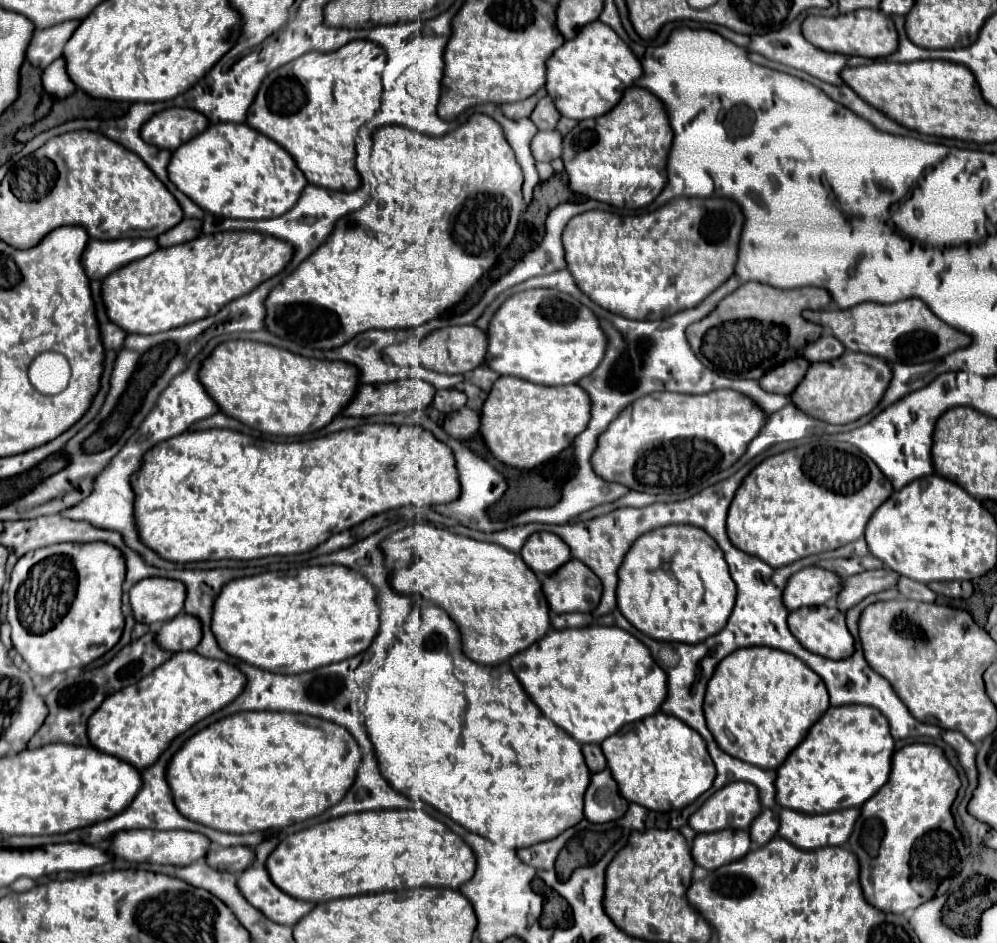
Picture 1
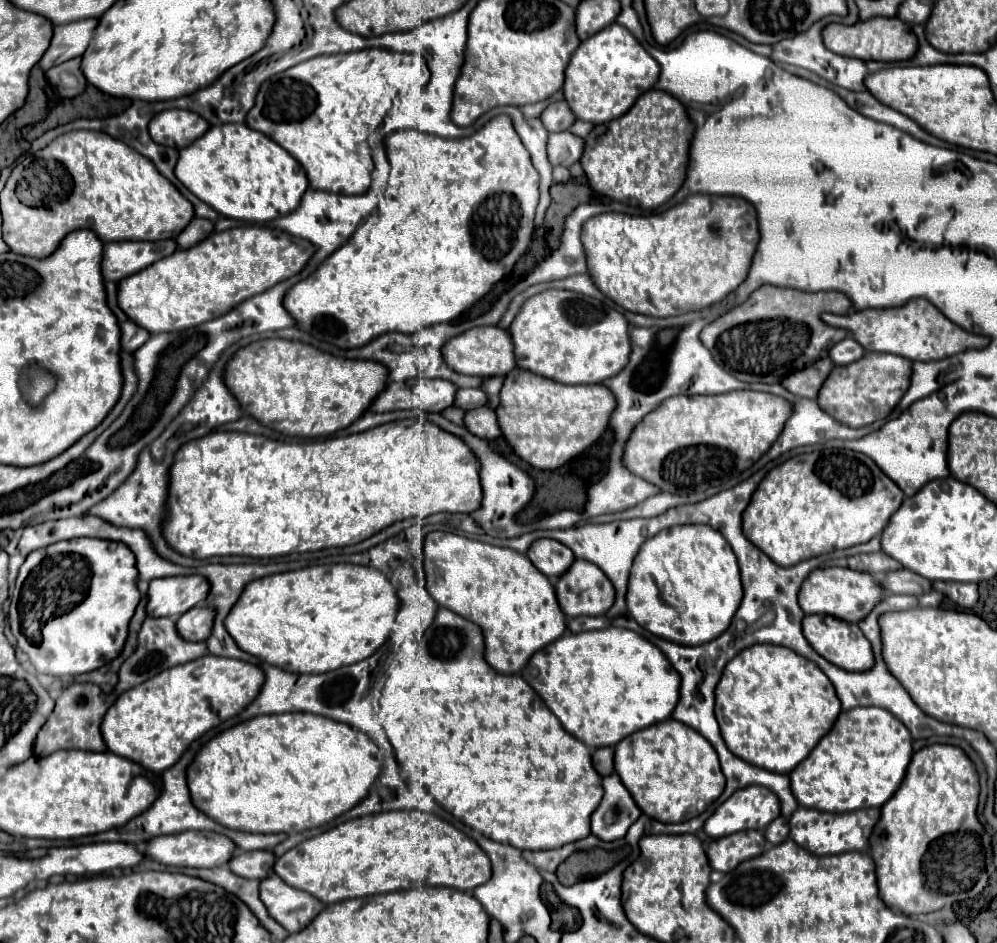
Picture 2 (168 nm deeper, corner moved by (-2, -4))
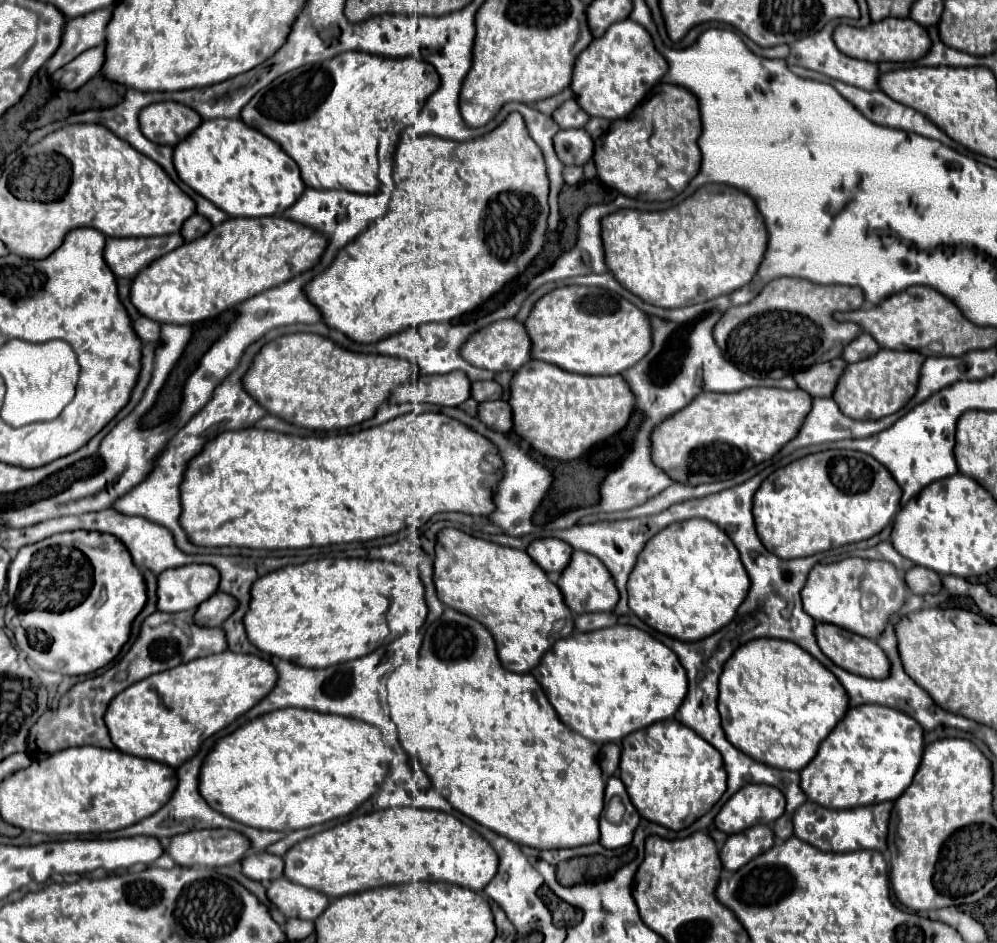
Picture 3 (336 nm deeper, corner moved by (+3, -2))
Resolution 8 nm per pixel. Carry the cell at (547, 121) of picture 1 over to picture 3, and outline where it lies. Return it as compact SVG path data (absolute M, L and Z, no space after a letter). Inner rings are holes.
M569 99L565 101L555 113L553 113L553 119L557 121L557 125L561 129L579 129L579 127L585 127L585 123L591 119L587 113L581 111L579 103L575 99Z

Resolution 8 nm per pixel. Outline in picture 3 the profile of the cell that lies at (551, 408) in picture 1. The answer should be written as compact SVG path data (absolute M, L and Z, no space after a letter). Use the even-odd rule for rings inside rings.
M529 361L511 381L511 399L515 433L531 443L539 453L569 461L581 457L599 441L619 433L635 411L635 395L621 375L607 379L587 379L587 375L567 375L551 363Z

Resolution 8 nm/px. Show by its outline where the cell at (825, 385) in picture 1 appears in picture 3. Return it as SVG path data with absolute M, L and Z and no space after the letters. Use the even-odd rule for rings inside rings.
M881 349L877 355L859 363L851 363L845 369L845 375L839 379L833 399L837 401L839 409L853 419L879 419L893 415L915 395L923 361L925 355L919 355L917 351Z

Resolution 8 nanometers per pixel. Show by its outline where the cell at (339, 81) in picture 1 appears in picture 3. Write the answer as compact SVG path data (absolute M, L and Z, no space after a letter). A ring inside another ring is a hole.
M347 51L323 63L305 65L277 77L269 87L261 89L241 111L241 119L253 125L263 135L271 137L283 147L299 165L301 177L307 187L313 189L345 189L353 193L375 193L379 187L379 161L377 145L381 131L395 121L399 107L398 129L413 127L423 103L439 89L441 79L437 71L427 63L419 63L415 57L389 59L361 51Z

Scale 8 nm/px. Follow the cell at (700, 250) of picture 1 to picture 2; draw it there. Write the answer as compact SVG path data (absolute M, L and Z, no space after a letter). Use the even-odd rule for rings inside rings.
M690 195L676 207L650 217L600 213L584 223L580 237L586 251L588 273L608 299L632 313L672 317L688 311L700 311L722 301L746 279L758 243L758 223L754 205L746 199L732 195Z

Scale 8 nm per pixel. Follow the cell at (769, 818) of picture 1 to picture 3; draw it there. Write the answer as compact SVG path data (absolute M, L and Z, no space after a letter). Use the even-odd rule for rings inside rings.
M781 815L775 825L773 825L773 831L775 831L775 837L785 841L793 835L793 823L791 823L791 817L789 815Z

